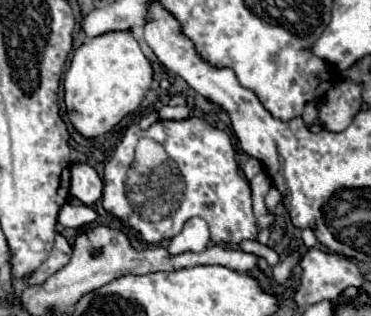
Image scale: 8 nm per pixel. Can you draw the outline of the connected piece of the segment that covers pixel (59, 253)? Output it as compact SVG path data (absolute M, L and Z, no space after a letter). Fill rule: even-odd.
M57 235L51 255L49 255L47 261L29 277L29 283L31 283L31 285L41 285L41 283L43 283L47 277L51 277L57 269L65 267L67 261L69 261L69 257L71 257L71 245L67 243L67 239L65 239L63 235Z

